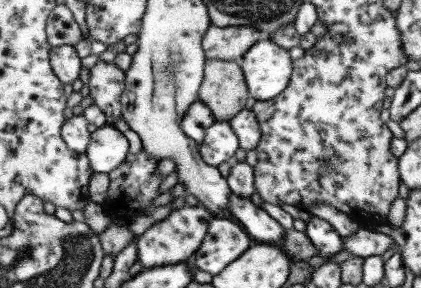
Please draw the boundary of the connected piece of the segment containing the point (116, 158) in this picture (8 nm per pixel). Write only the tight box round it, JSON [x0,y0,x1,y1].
[86,123,129,173]

